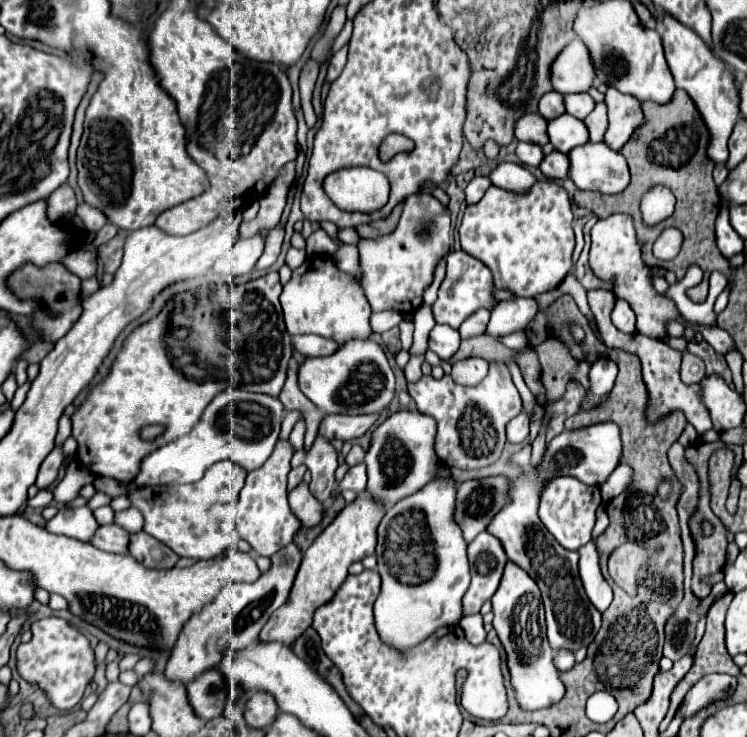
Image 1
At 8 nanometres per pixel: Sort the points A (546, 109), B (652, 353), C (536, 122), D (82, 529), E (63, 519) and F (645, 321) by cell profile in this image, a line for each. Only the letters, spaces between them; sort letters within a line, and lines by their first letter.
A
B
C
D E
F

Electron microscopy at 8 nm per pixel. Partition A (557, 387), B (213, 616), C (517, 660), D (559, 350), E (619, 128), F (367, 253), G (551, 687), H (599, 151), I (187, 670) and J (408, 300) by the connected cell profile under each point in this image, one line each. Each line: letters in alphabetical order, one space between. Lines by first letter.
A D
B I
C G
E
F J
H

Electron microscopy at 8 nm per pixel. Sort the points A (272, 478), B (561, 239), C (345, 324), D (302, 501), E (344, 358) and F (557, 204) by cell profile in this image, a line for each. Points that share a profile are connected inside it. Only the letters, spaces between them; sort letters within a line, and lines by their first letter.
A
B F
C
D
E

